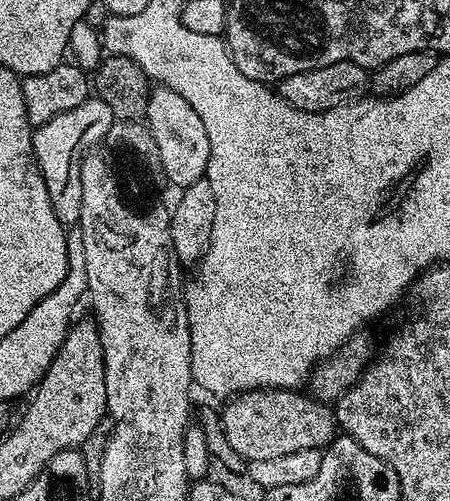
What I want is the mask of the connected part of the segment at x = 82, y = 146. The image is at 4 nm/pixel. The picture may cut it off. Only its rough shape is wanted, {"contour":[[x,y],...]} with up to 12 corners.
{"contour":[[99,98],[35,125],[32,153],[60,223],[82,214],[82,162],[114,117]]}

